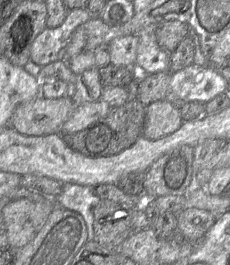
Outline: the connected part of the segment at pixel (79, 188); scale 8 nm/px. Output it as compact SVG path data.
M68 183L57 198L57 205L79 213L87 226L88 241L94 241L94 208L101 199L90 186Z

